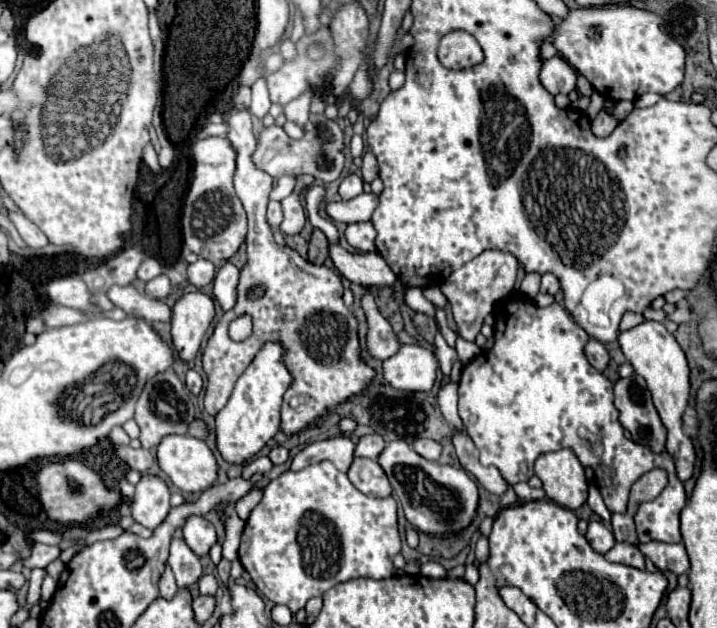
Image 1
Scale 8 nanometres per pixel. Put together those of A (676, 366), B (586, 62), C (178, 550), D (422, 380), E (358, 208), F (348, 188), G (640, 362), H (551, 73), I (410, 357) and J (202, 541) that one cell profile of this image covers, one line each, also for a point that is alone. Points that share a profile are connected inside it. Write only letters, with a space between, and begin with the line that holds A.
A G
B
C
D I
E
F
H
J

